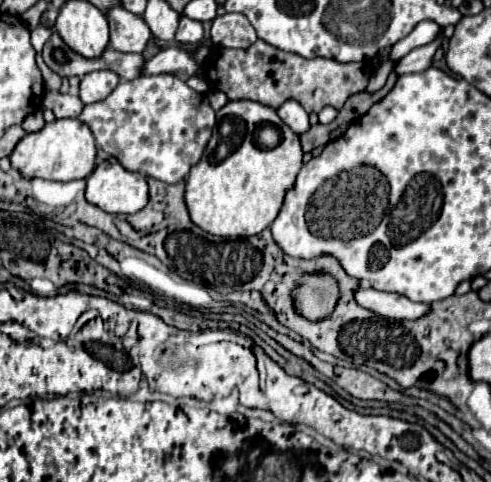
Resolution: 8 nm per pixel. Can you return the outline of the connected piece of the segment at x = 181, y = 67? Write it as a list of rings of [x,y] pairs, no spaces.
[[[167,47],[145,63],[145,75],[171,73],[183,81],[193,77],[197,71],[199,71],[197,59],[189,49],[181,49],[181,47]]]

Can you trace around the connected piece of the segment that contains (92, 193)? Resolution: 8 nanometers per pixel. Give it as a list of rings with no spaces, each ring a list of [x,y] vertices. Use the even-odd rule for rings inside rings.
[[[109,157],[89,175],[85,197],[89,203],[101,207],[107,213],[137,213],[149,203],[149,187],[145,175],[127,171],[115,157]]]

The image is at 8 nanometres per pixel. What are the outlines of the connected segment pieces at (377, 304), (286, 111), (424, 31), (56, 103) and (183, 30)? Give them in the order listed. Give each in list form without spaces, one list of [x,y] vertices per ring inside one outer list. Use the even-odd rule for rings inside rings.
[[[363,285],[355,293],[355,299],[365,309],[371,309],[373,313],[377,313],[381,317],[397,319],[397,321],[405,321],[405,319],[415,321],[415,319],[421,319],[423,315],[427,315],[427,311],[431,311],[429,303],[415,303],[403,295],[377,291],[367,285]]]
[[[289,99],[287,103],[283,103],[283,107],[277,109],[277,115],[279,115],[297,135],[301,135],[301,133],[305,133],[305,131],[309,129],[307,111],[305,111],[299,103],[295,103],[293,99]]]
[[[421,21],[405,39],[397,41],[393,45],[393,51],[391,51],[391,59],[393,61],[399,61],[401,57],[405,57],[409,51],[417,49],[417,47],[423,47],[431,41],[435,41],[435,37],[439,35],[441,27],[435,23],[435,21]]]
[[[47,91],[43,97],[43,105],[41,109],[51,109],[55,113],[55,117],[79,117],[79,113],[83,111],[83,101],[75,95],[63,95],[59,91]]]
[[[181,17],[175,39],[179,43],[197,43],[199,39],[203,39],[203,23],[189,19],[189,17]]]

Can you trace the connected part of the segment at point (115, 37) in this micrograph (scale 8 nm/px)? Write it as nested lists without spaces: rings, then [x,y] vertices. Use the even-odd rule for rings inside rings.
[[[123,7],[111,9],[107,19],[111,27],[111,45],[121,53],[141,53],[153,37],[145,19]]]

